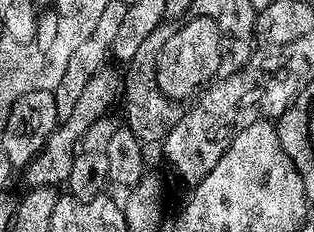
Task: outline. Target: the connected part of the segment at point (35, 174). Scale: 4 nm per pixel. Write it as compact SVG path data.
M98 74L91 78L91 82L87 82L87 87L83 89L83 95L79 98L79 102L75 102L70 116L66 120L60 121L57 129L51 134L51 138L47 138L47 142L40 152L30 164L25 165L23 175L25 175L25 188L52 188L56 189L57 184L64 185L68 181L71 174L71 158L75 146L79 142L79 138L83 138L83 134L87 134L87 130L99 117L106 115L110 111L109 107L113 104L113 99L118 99L119 84L106 74Z

